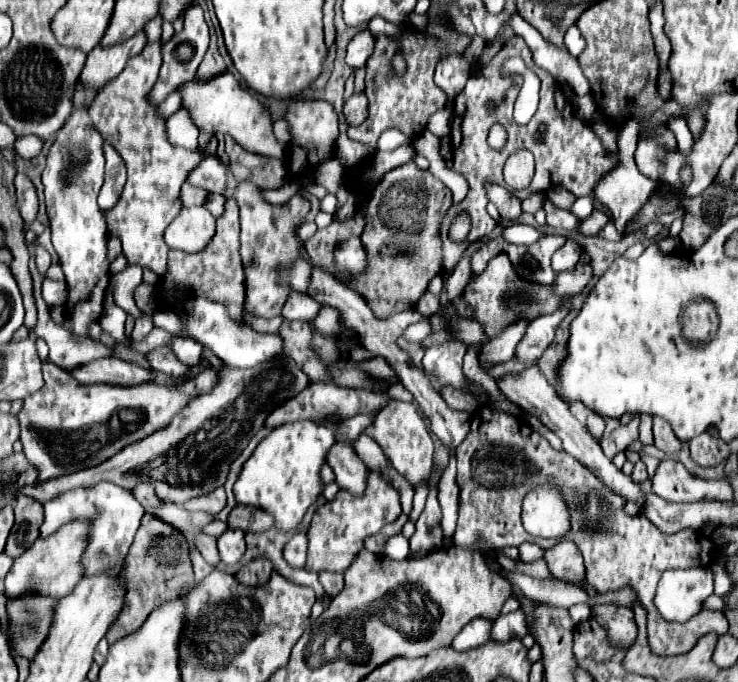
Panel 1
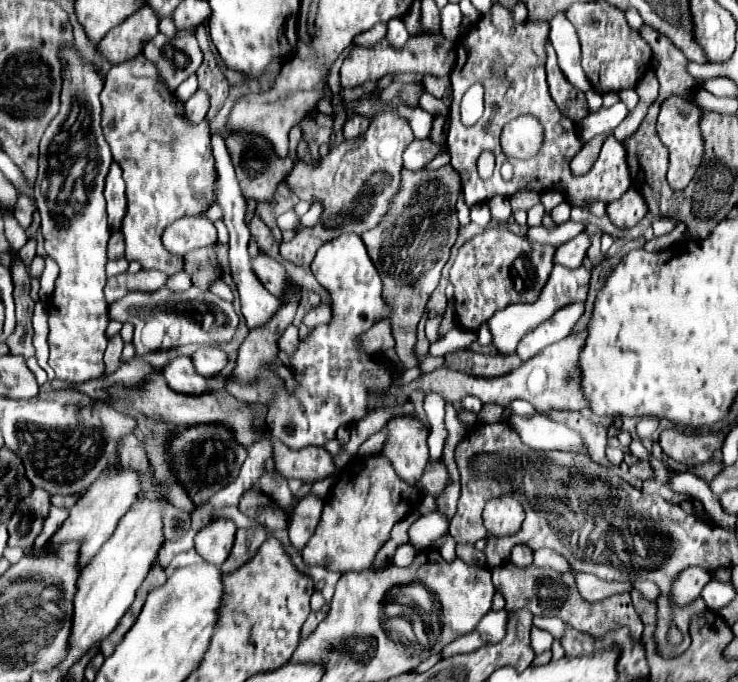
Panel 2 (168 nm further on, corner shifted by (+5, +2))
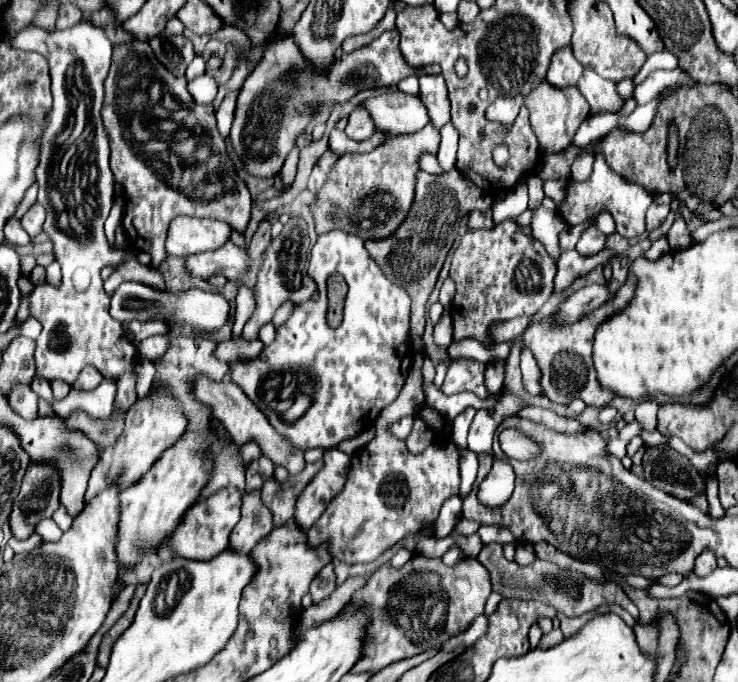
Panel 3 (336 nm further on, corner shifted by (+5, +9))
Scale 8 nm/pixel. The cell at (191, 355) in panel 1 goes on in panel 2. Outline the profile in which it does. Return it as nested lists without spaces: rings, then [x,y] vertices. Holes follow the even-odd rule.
[[[206,345],[202,349],[198,349],[194,355],[192,355],[192,363],[196,367],[196,371],[204,377],[214,377],[218,375],[226,363],[228,363],[228,355],[216,347],[216,345]]]

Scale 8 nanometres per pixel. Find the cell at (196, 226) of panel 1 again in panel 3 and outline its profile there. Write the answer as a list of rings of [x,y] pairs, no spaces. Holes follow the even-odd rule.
[[[176,216],[170,222],[166,252],[170,256],[190,256],[194,252],[216,250],[230,238],[230,224],[210,218]]]

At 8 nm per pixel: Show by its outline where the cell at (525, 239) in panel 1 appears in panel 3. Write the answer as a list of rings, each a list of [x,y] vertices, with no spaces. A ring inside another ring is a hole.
[[[608,212],[596,214],[594,220],[592,220],[592,226],[598,228],[600,232],[604,232],[604,234],[612,234],[614,232],[614,220],[612,220],[612,216]]]

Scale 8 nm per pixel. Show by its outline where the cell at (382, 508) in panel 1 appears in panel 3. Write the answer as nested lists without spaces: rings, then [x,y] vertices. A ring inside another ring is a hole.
[[[410,338],[412,366],[406,384],[390,406],[386,406],[376,418],[374,440],[352,456],[348,480],[342,492],[328,504],[326,512],[306,532],[312,548],[326,544],[332,558],[346,564],[374,562],[382,552],[398,544],[408,532],[418,530],[422,522],[438,518],[440,506],[446,498],[460,492],[458,474],[458,450],[452,442],[430,444],[422,454],[410,454],[406,444],[390,436],[388,426],[404,416],[416,416],[424,404],[422,392],[422,338]]]

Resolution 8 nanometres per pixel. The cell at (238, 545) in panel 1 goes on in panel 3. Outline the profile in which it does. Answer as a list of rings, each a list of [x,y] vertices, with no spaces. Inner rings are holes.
[[[222,488],[208,500],[192,506],[188,510],[182,526],[178,526],[172,534],[172,548],[180,556],[192,558],[192,560],[210,560],[210,558],[218,556],[220,552],[226,550],[228,536],[230,536],[232,528],[236,526],[236,522],[240,520],[240,504],[242,502],[240,502],[240,494],[236,488]]]

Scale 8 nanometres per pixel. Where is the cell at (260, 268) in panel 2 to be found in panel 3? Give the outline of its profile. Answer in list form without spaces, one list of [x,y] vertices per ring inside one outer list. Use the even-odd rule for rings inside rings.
[[[228,240],[218,250],[198,252],[198,254],[188,256],[186,268],[194,276],[210,278],[214,274],[224,274],[228,280],[240,280],[250,270],[250,256],[244,248]]]

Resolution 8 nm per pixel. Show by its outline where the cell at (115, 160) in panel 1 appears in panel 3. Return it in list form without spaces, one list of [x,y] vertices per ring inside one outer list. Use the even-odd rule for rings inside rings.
[[[114,198],[114,206],[112,206],[112,210],[110,210],[108,218],[106,218],[106,224],[104,224],[110,244],[114,244],[114,232],[116,232],[116,226],[120,224],[122,216],[124,216],[124,200],[122,198]]]

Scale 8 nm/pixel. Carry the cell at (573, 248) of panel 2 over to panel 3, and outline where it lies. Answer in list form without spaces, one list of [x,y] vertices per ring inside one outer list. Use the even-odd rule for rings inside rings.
[[[588,228],[588,230],[582,232],[582,236],[580,236],[578,244],[576,244],[576,250],[578,250],[578,254],[582,254],[582,256],[598,254],[598,252],[604,248],[604,240],[606,240],[606,236],[604,236],[600,230]]]

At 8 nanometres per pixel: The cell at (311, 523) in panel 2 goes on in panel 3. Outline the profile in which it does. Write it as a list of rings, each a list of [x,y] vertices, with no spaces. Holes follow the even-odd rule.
[[[326,450],[324,468],[314,476],[314,480],[302,490],[296,500],[294,520],[298,528],[308,530],[326,510],[328,502],[340,492],[346,482],[350,456],[340,450]]]

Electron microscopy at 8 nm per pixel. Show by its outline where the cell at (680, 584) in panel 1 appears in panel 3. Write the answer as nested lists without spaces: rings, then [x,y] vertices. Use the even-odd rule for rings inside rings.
[[[706,550],[696,558],[696,576],[708,576],[716,568],[716,556],[714,552]]]

